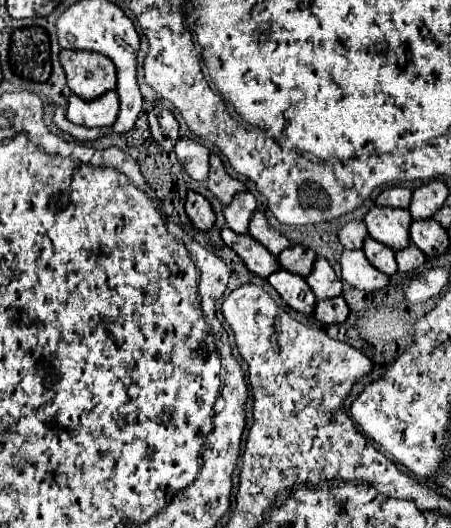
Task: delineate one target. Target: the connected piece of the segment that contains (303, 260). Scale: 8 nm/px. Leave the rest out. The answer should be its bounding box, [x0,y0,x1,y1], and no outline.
[278,244,316,276]

